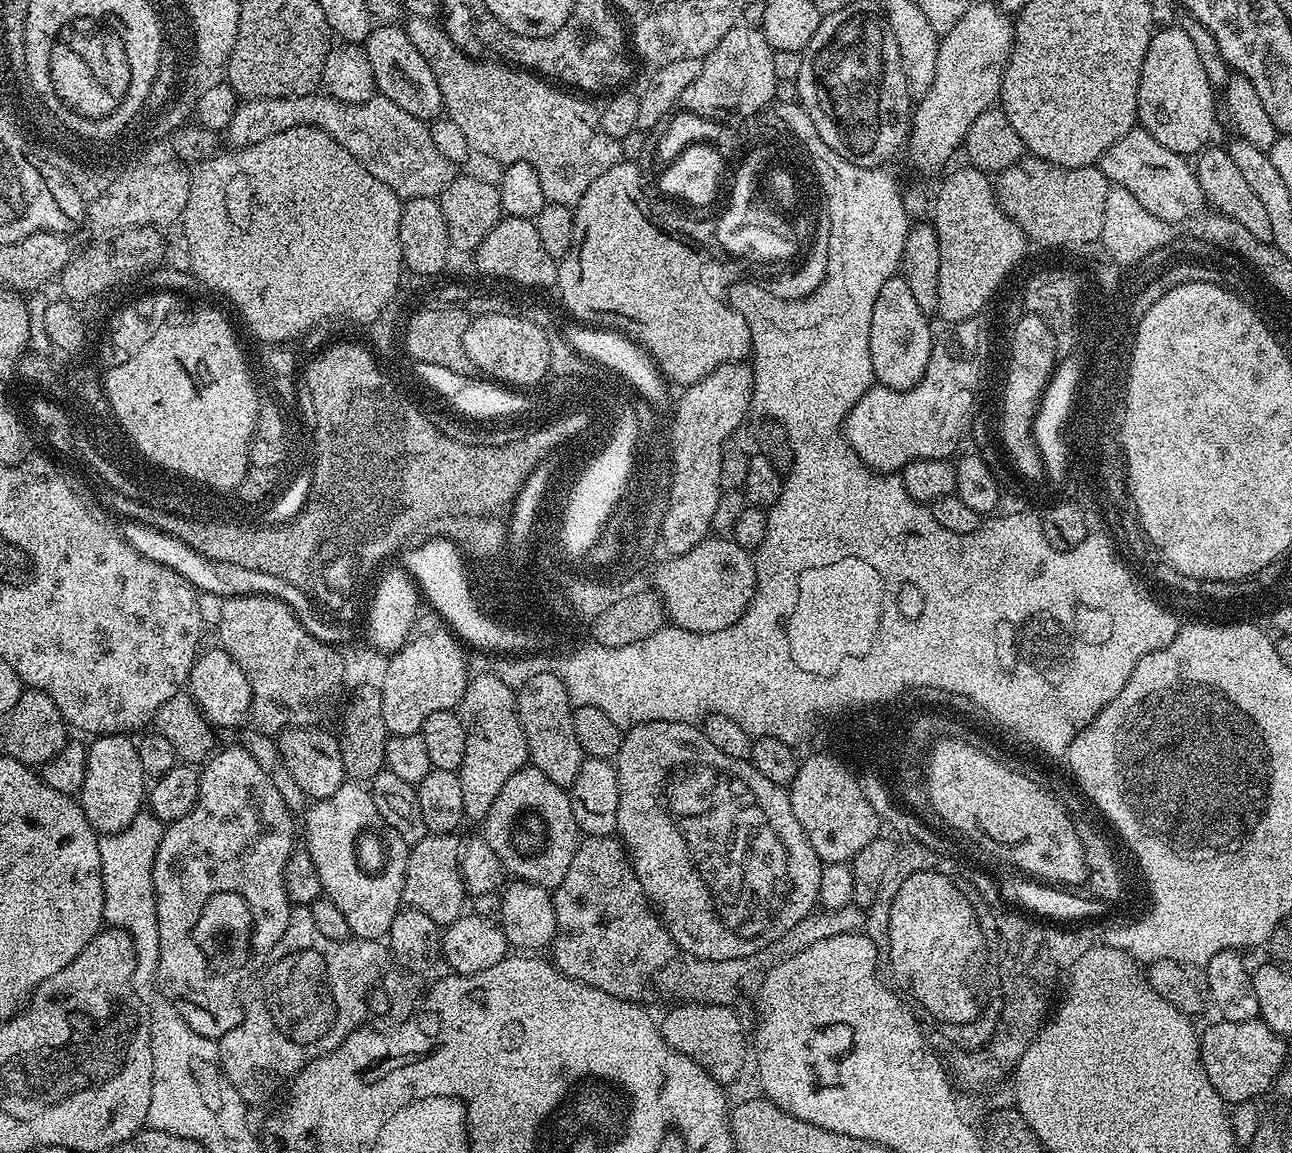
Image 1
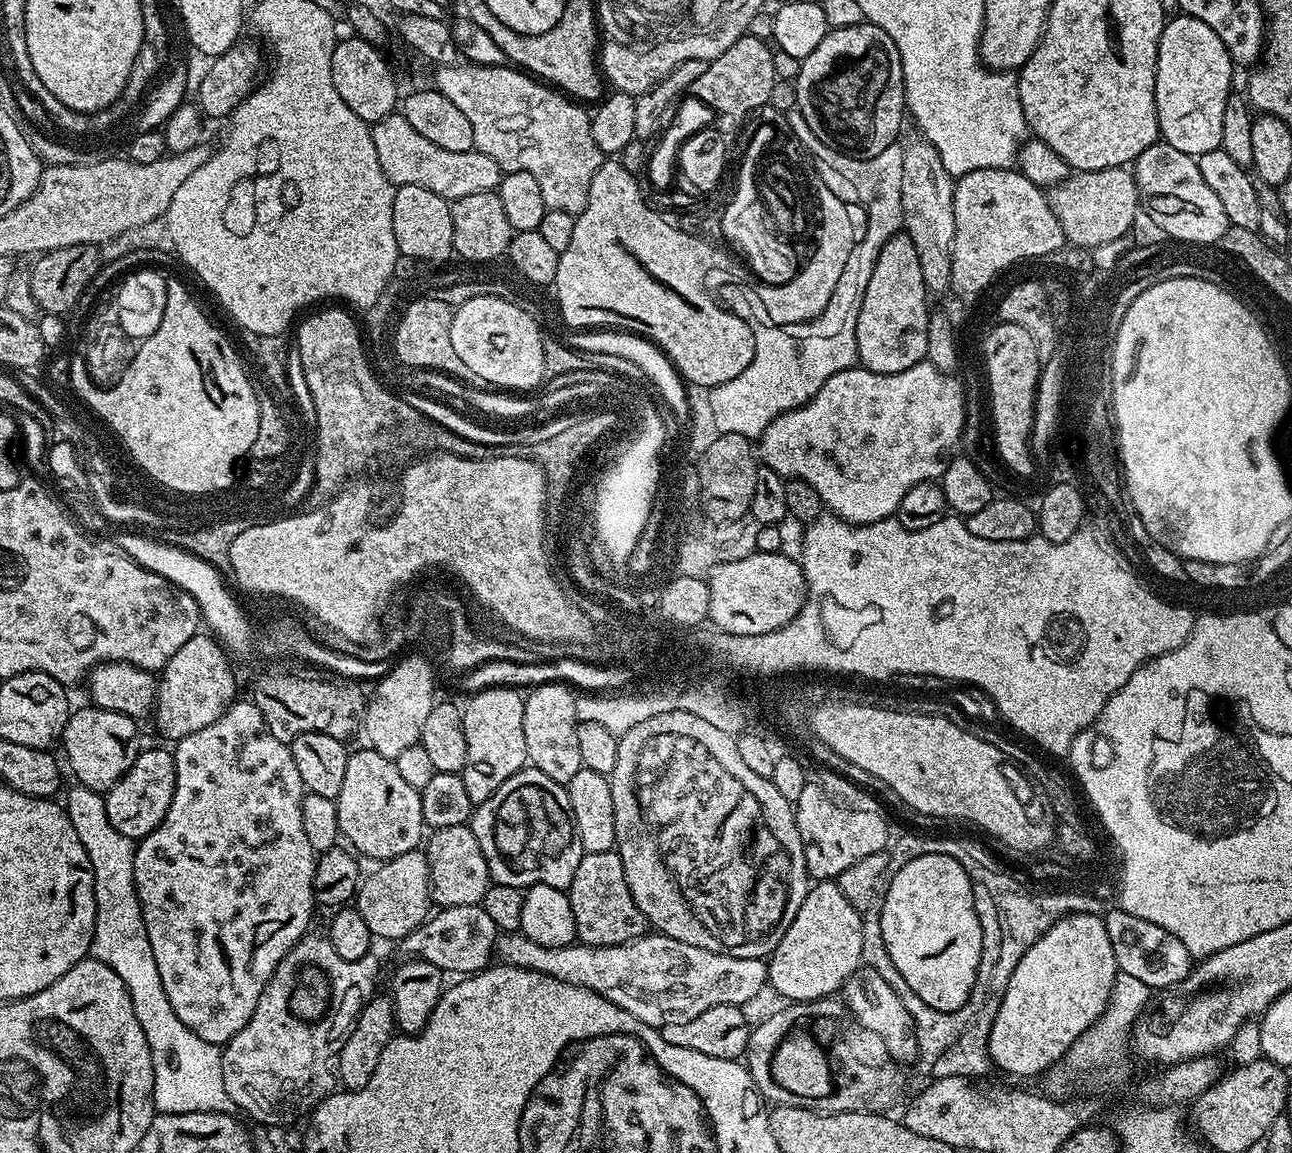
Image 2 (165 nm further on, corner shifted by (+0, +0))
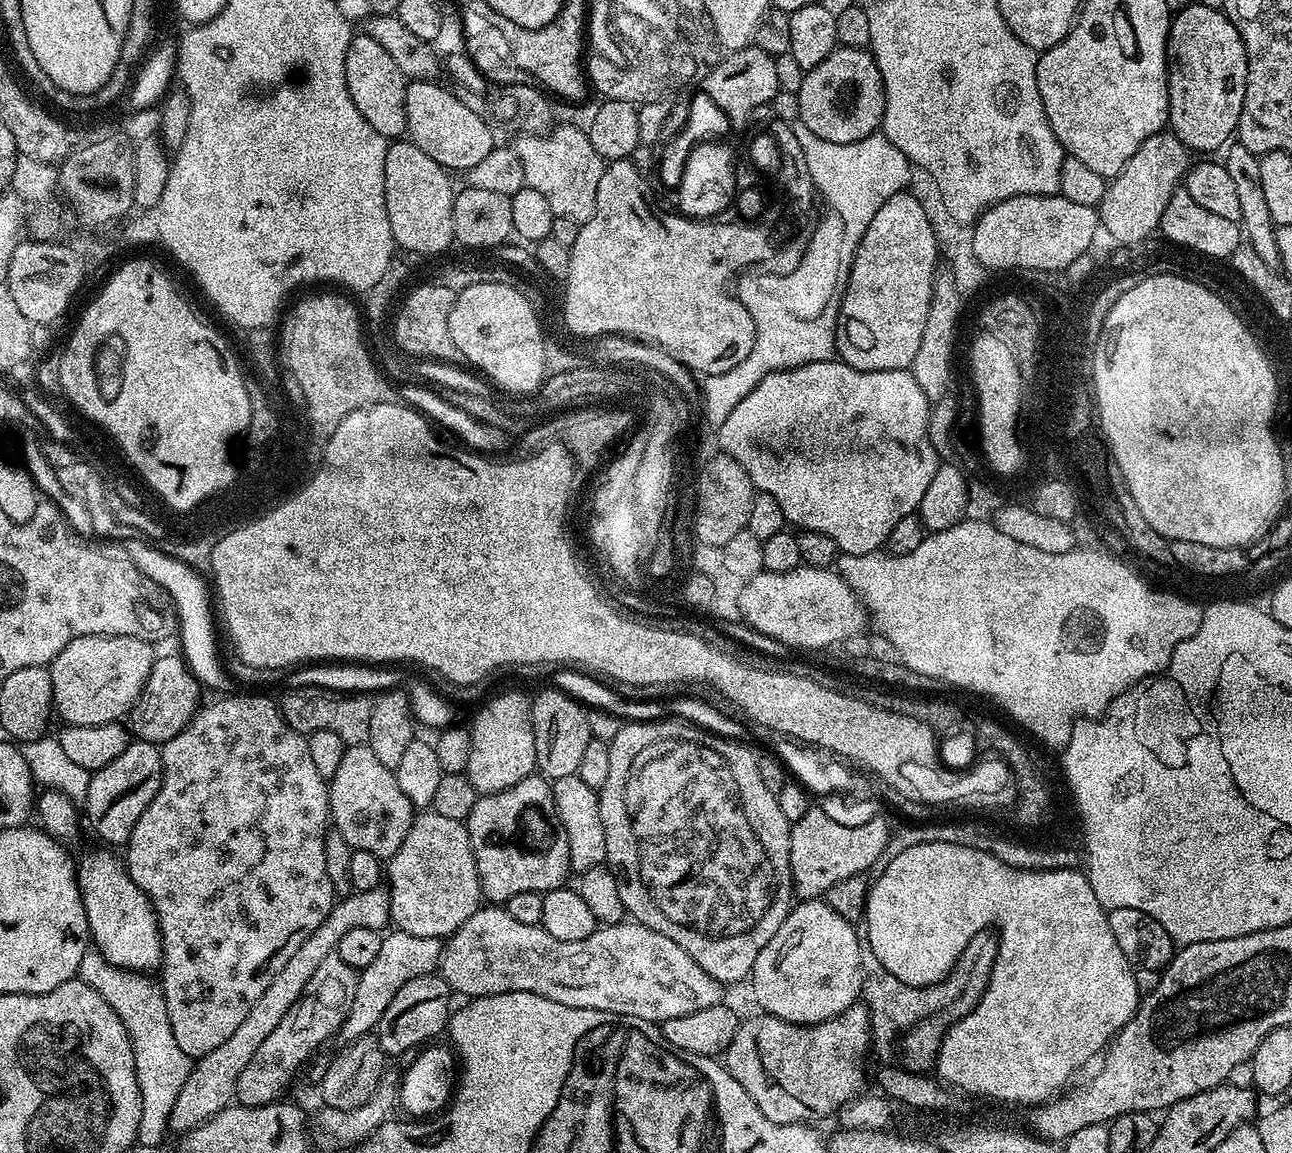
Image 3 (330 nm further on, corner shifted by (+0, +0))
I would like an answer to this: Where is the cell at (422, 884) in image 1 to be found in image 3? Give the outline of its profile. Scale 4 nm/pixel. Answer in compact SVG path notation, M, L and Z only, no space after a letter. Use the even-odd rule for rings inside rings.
M377 886L365 892L353 891L351 894L341 895L333 903L330 914L324 919L322 926L318 926L318 930L310 933L302 942L302 946L294 950L290 962L286 962L286 966L282 966L282 970L274 974L274 982L270 982L262 998L258 998L258 1002L250 1006L250 1014L246 1014L244 1021L238 1025L238 1030L234 1030L234 1034L230 1034L230 1038L226 1038L226 1042L222 1042L218 1050L210 1050L210 1054L195 1061L182 1090L178 1090L178 1098L174 1098L174 1106L168 1115L167 1131L183 1134L229 1107L236 1094L238 1074L245 1069L246 1062L254 1058L254 1050L262 1046L263 1040L271 1032L278 1030L278 1022L282 1022L282 1018L286 1018L286 1010L290 1010L290 1006L298 1002L302 990L306 990L306 982L310 982L310 974L318 970L318 962L335 953L342 934L359 928L380 932L389 927L391 918L390 892L387 887Z

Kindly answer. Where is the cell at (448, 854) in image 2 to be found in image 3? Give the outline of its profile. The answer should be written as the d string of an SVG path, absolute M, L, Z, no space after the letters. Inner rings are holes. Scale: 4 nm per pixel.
M421 811L413 819L402 846L387 861L386 884L390 889L391 923L399 931L424 938L450 937L482 904L467 827L437 812Z

